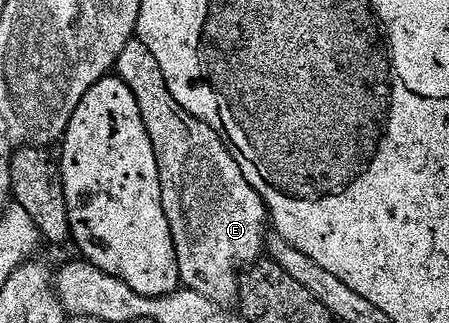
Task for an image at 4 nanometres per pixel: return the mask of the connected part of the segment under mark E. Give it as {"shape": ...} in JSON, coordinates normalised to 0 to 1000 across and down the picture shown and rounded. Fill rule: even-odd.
{"shape":[[[307,118],[287,124],[258,186],[254,223],[272,254],[281,254],[281,266],[290,266],[307,316],[316,378],[343,452],[343,489],[352,502],[352,539],[361,576],[361,650],[370,663],[370,687],[379,687],[379,724],[396,799],[403,882],[416,901],[439,904],[468,923],[481,941],[514,944],[512,935],[519,938],[532,910],[537,845],[577,808],[590,777],[588,703],[595,709],[601,693],[597,641],[590,638],[575,588],[566,588],[566,576],[548,563],[548,539],[530,526],[530,502],[521,502],[494,424],[477,402],[468,402],[459,378],[432,365],[414,341],[405,341],[396,316],[388,316],[388,291],[379,291],[370,241],[361,241],[361,217],[343,183],[343,167],[325,155],[314,124]]]}

